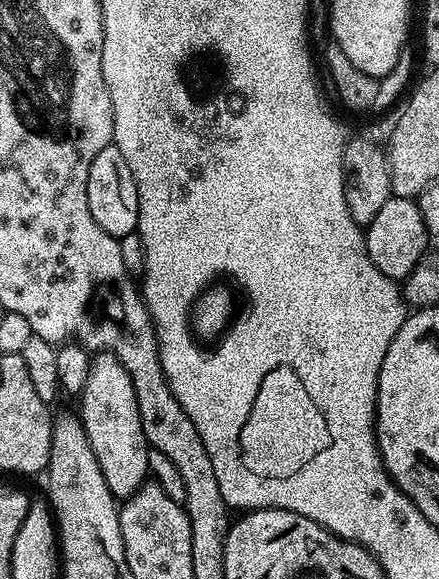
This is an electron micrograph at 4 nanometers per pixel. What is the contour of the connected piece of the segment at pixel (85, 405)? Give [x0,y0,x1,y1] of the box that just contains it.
[79,355,149,499]

